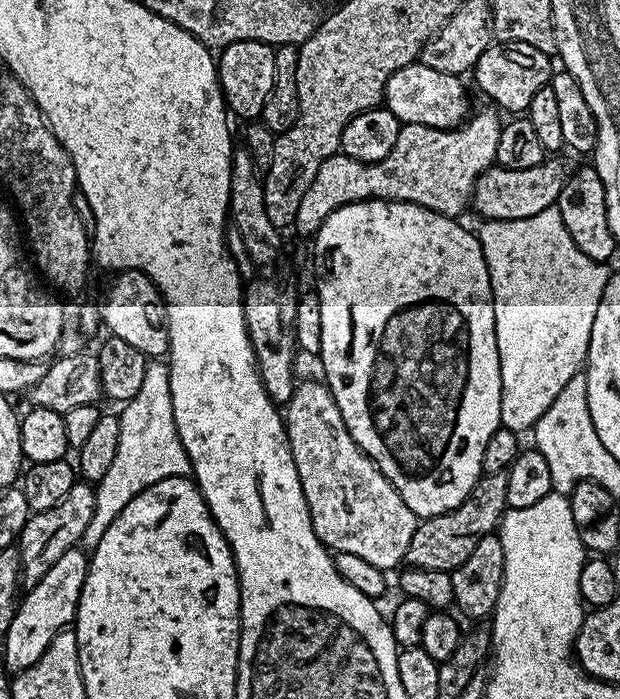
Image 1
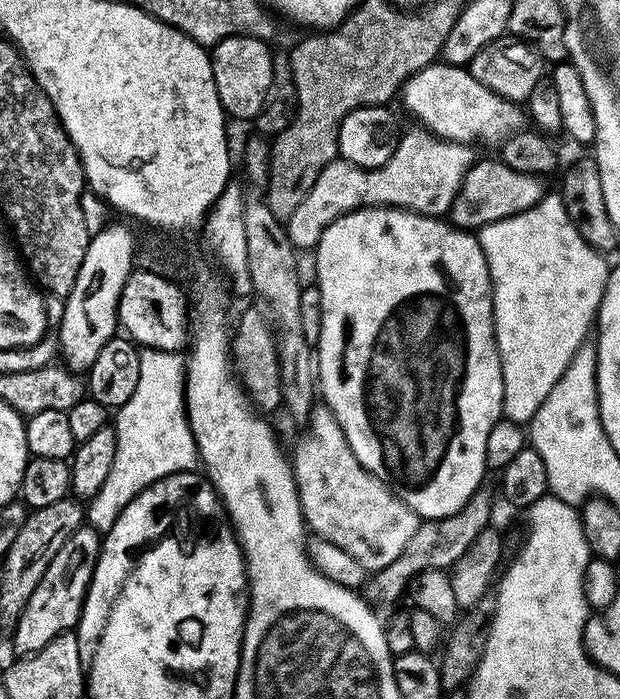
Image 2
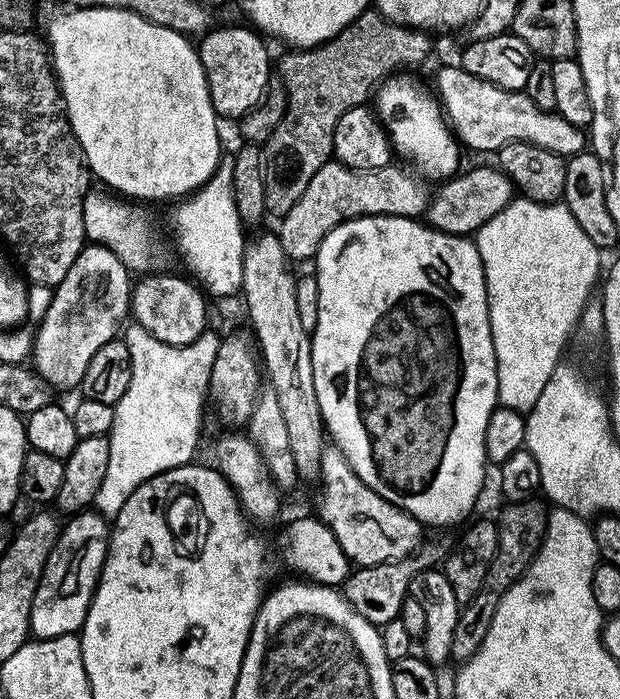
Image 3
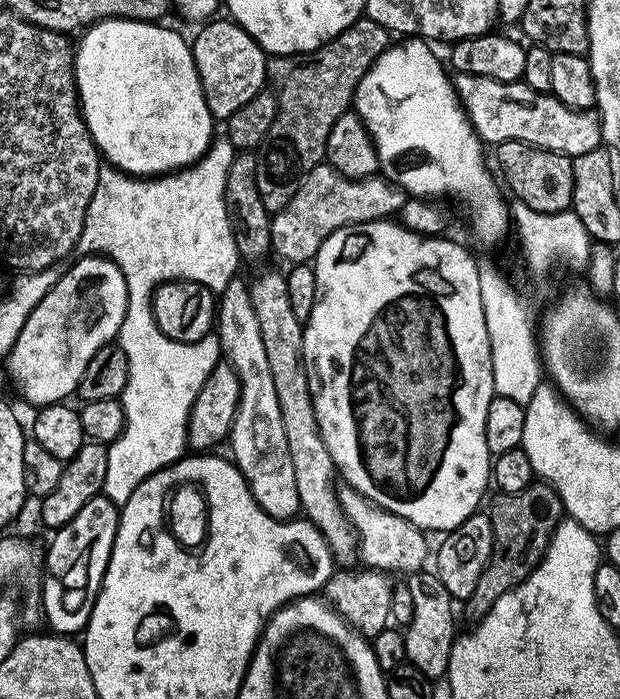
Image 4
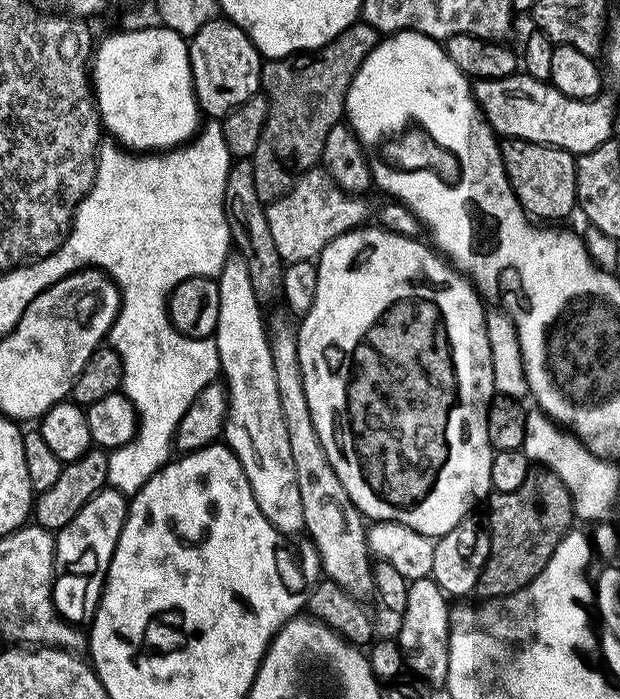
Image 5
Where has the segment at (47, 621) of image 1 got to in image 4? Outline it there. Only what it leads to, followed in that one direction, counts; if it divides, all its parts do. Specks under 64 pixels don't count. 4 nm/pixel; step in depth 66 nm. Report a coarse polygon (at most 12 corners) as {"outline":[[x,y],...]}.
{"outline":[[101,494],[51,533],[42,564],[53,633],[80,634],[120,525]]}

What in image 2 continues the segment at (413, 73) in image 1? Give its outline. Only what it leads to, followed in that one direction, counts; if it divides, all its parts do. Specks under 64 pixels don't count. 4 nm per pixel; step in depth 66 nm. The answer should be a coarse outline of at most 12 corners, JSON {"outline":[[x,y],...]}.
{"outline":[[458,64],[404,81],[398,100],[434,136],[503,145],[526,112]]}

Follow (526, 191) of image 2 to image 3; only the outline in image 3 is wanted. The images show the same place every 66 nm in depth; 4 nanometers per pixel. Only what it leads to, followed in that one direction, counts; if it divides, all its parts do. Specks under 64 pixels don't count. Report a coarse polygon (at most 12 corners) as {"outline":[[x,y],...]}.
{"outline":[[499,167],[445,179],[426,223],[471,237],[514,199]]}

